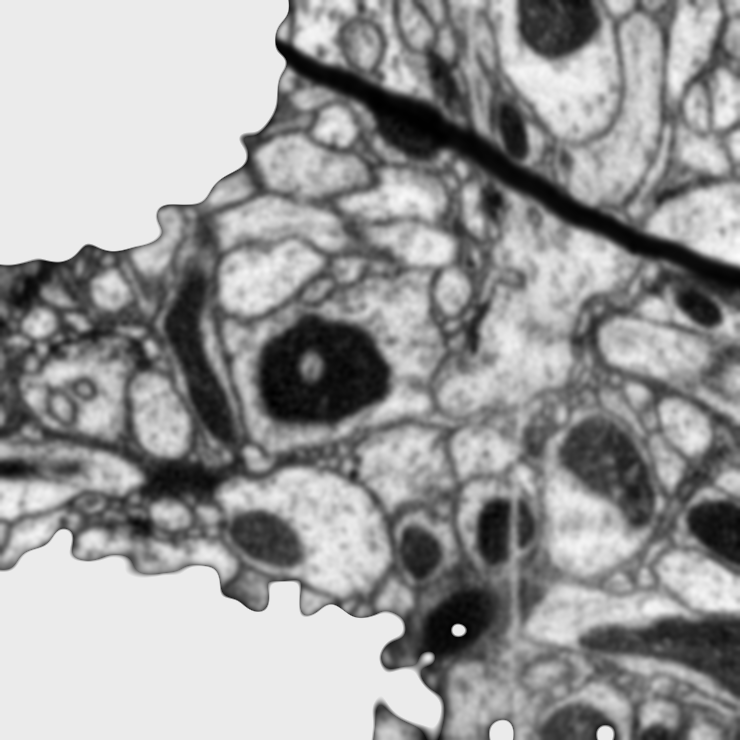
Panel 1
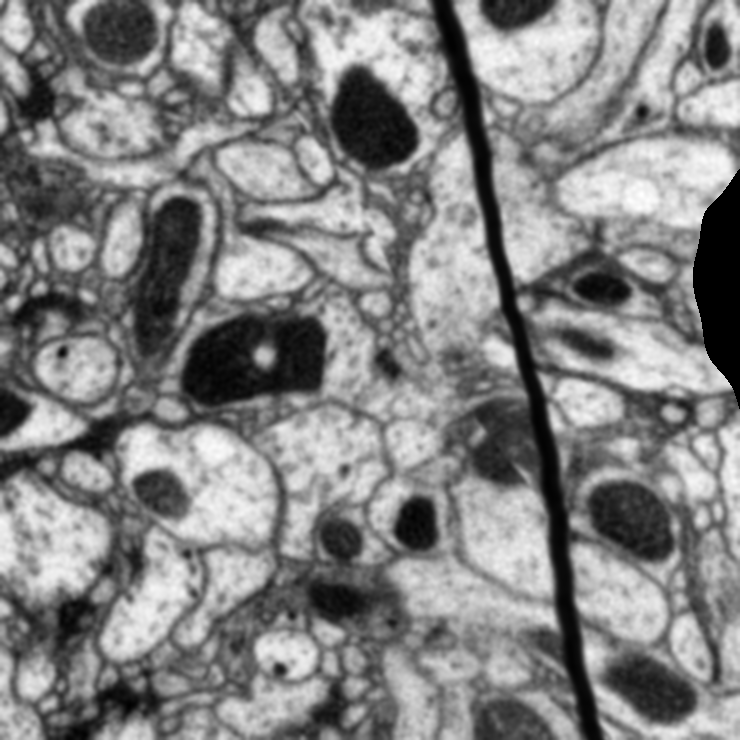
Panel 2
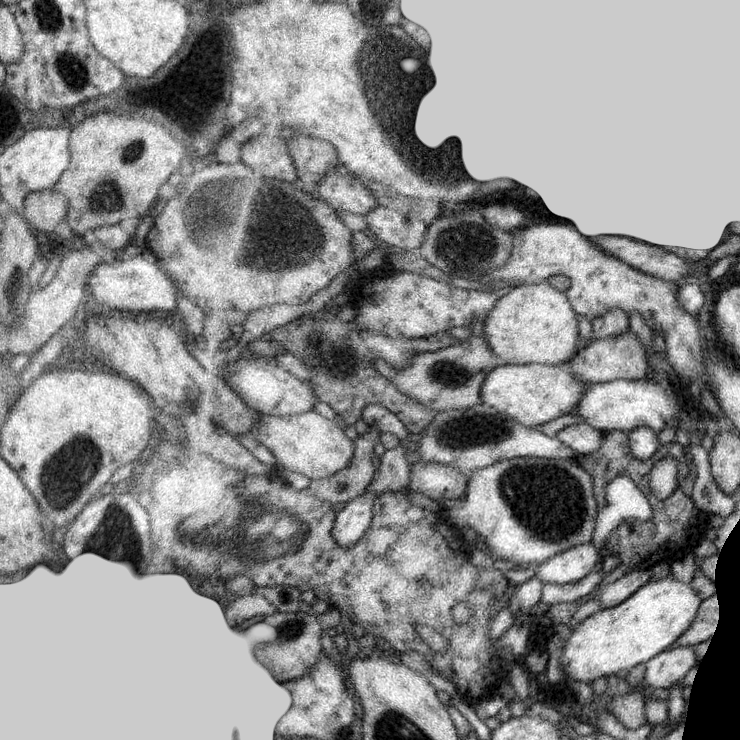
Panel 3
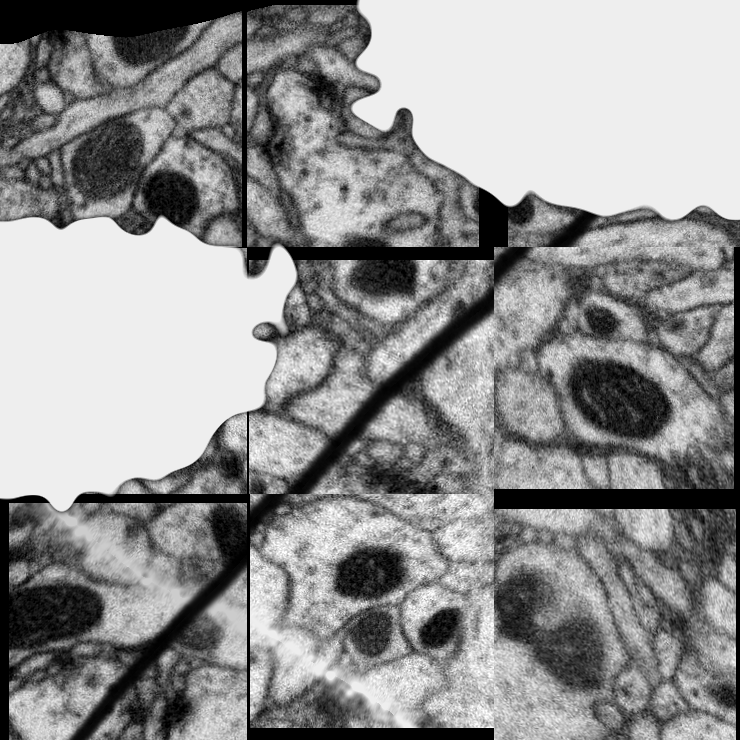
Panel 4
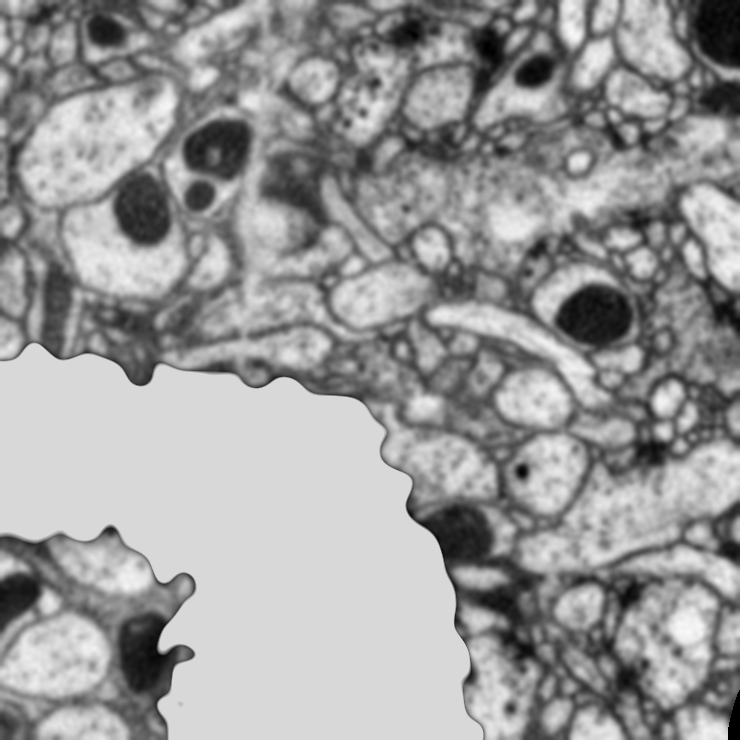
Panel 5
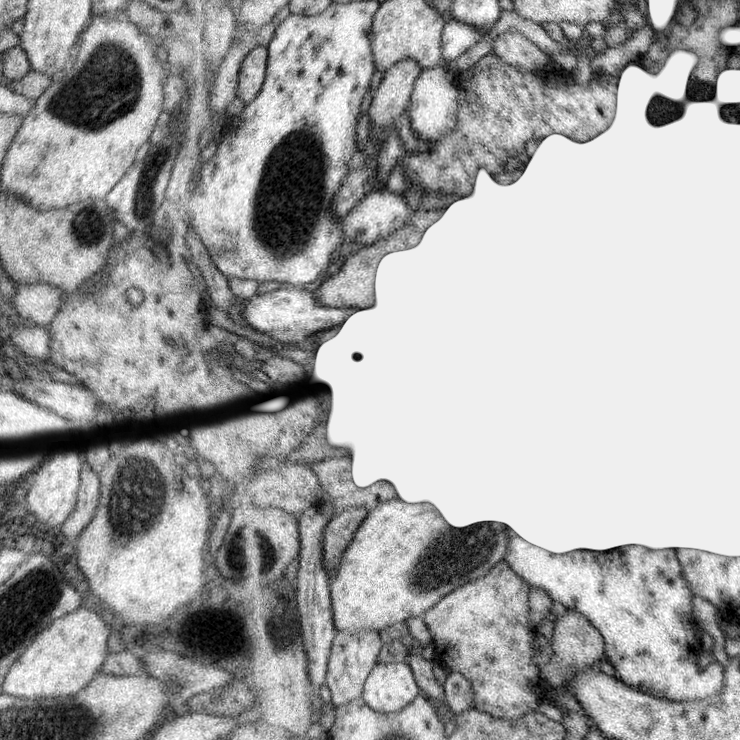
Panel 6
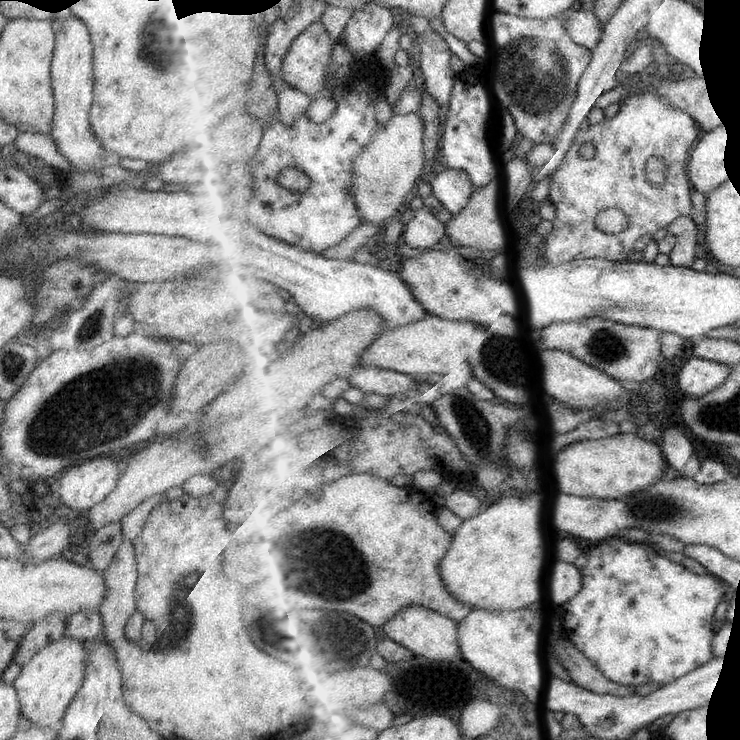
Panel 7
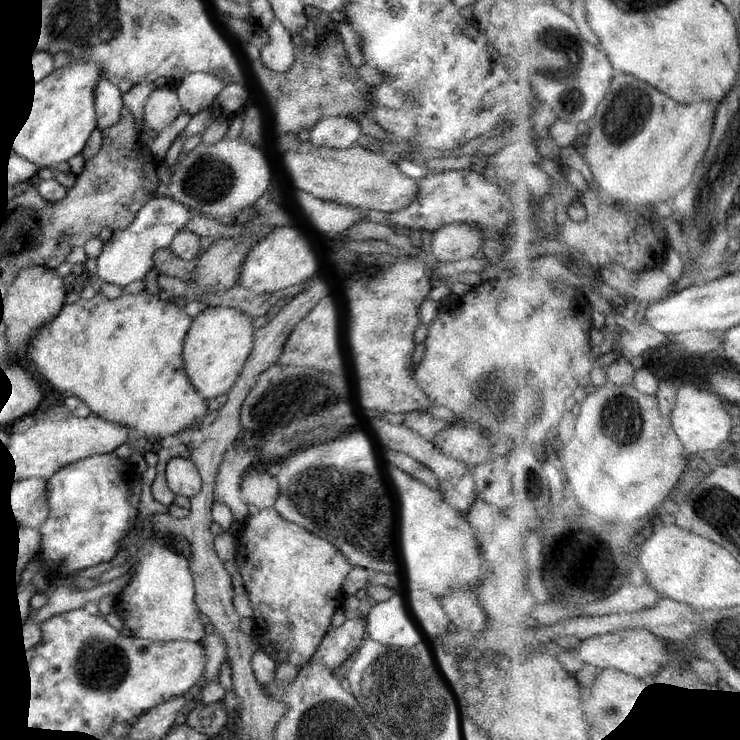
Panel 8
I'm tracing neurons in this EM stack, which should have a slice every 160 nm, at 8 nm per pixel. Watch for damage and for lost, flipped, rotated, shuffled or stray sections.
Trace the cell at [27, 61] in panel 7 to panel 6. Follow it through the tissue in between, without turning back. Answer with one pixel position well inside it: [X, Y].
[65, 247]

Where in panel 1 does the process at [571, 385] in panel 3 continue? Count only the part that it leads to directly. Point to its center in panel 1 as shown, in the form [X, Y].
[249, 279]

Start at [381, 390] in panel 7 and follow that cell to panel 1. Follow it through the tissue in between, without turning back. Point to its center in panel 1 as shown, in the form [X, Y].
[452, 291]

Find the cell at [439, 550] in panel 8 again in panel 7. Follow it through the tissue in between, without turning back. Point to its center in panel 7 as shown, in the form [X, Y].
[520, 551]

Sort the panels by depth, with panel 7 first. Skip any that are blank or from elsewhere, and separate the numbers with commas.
7, 4, 2, 1, 6, 8, 5, 3

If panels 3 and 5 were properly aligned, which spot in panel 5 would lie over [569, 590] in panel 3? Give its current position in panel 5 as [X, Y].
[642, 243]

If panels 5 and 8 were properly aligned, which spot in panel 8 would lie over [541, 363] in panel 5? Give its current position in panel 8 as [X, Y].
[270, 224]

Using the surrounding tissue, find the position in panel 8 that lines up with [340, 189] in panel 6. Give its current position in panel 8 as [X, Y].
[365, 99]

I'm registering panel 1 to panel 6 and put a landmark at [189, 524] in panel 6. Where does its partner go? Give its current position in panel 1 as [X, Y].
[570, 474]

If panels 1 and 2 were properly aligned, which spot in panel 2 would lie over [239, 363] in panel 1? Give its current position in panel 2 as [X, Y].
[197, 334]

